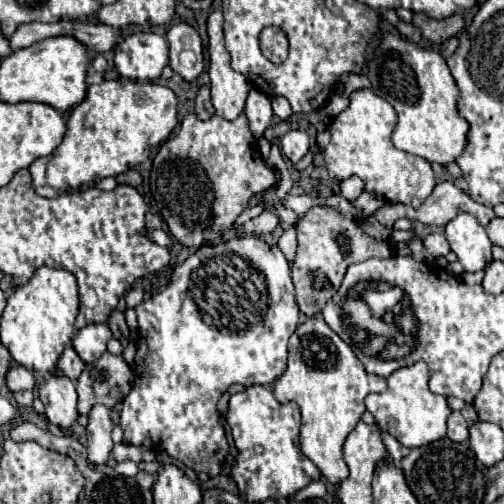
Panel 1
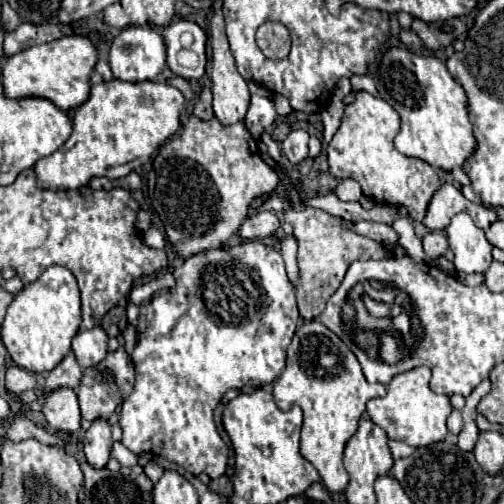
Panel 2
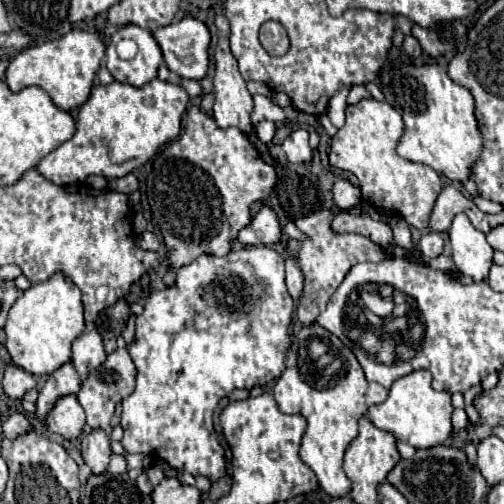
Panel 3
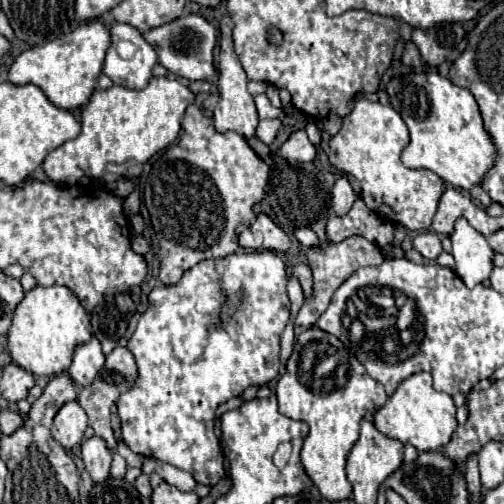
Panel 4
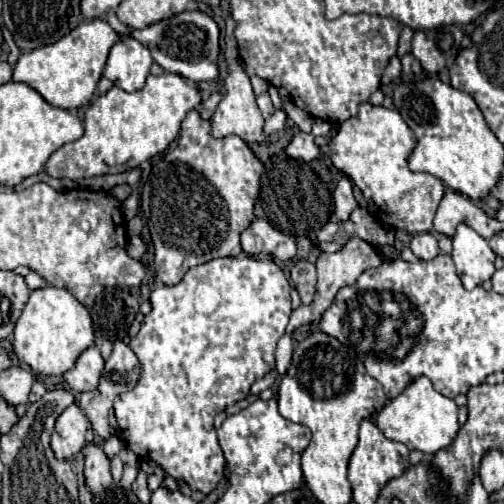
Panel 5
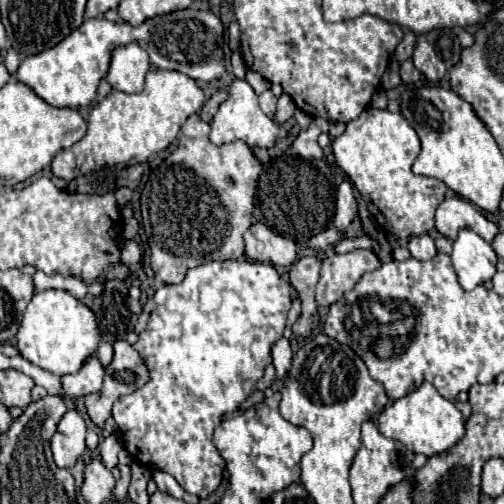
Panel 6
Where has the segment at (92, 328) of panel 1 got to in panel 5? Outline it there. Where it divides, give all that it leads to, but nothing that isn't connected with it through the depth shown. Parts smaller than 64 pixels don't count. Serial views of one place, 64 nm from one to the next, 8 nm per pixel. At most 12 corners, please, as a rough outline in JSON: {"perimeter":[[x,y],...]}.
{"perimeter":[[98,346],[86,348],[64,382],[74,394],[94,390],[104,360]]}

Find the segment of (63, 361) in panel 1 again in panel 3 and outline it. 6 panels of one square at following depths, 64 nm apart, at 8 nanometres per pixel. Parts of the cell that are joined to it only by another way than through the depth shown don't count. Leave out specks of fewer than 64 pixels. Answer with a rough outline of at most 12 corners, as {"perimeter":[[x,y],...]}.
{"perimeter":[[72,364],[52,372],[38,396],[38,418],[44,420],[60,396],[80,390]]}

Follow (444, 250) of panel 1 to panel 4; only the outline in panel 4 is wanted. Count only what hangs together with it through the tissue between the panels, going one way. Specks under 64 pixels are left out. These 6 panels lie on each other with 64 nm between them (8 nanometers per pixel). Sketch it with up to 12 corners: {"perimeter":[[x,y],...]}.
{"perimeter":[[422,232],[412,246],[424,258],[438,258],[442,242],[434,232]]}

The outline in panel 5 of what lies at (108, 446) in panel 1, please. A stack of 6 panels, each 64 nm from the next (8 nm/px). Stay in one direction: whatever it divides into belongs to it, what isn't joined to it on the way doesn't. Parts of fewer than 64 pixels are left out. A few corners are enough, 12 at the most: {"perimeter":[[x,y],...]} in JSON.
{"perimeter":[[84,446],[86,484],[92,494],[112,486],[102,446]]}

